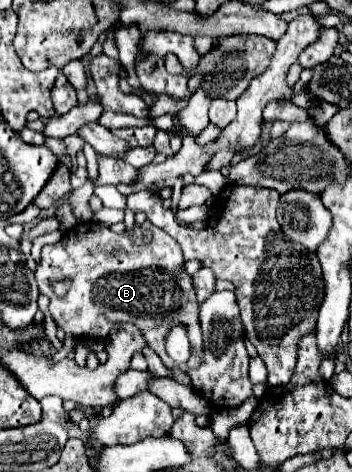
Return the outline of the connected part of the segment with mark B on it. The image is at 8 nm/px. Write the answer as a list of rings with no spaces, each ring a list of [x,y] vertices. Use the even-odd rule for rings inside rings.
[[[148,220],[142,226],[134,224],[132,230],[134,232],[130,234],[114,234],[110,228],[96,222],[76,224],[60,242],[42,248],[40,262],[34,270],[38,288],[50,298],[50,316],[66,336],[102,340],[110,334],[114,324],[128,322],[142,332],[146,344],[168,364],[168,368],[190,372],[200,366],[202,334],[198,322],[198,300],[192,276],[184,270],[186,260],[182,258],[182,250],[172,236]],[[144,230],[152,230],[152,244],[142,244]],[[66,276],[72,278],[72,286],[64,298],[58,298],[52,292],[50,282]],[[172,322],[184,322],[184,326],[188,326],[190,360],[186,364],[172,364],[164,350],[164,338],[172,328]]]

